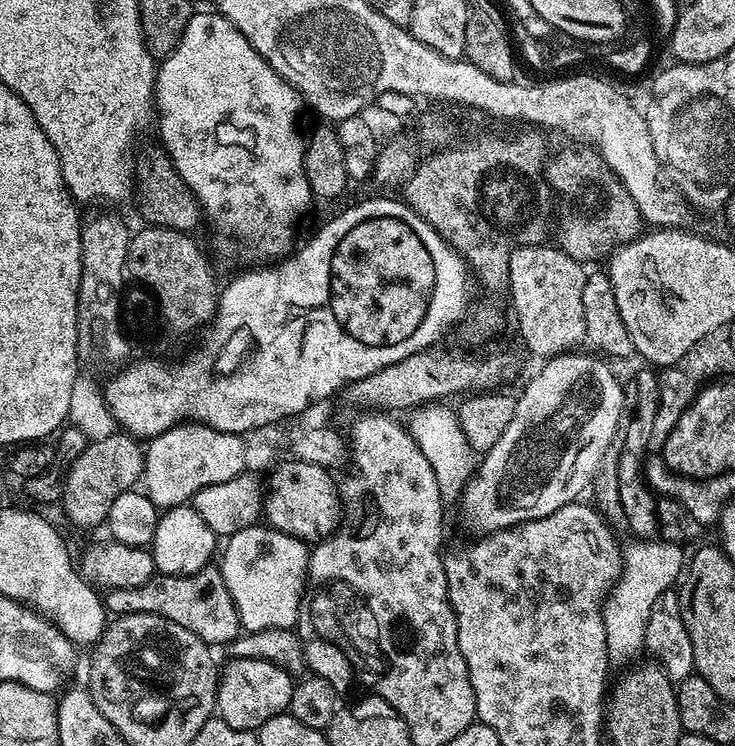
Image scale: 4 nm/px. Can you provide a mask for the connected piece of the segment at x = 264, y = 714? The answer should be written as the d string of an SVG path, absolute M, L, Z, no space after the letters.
M232 658L229 661L225 668L223 665L216 685L216 712L220 719L225 720L230 726L235 728L258 730L270 718L283 716L289 711L292 703L292 689L294 687L294 680L289 672L265 660Z

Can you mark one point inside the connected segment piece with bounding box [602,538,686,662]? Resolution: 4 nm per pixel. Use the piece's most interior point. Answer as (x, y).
(650, 567)

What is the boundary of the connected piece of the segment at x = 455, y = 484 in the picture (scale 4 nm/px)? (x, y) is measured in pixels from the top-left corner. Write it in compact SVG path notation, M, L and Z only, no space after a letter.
M439 403L424 406L415 413L412 422L407 423L407 429L411 432L418 450L422 450L426 462L430 462L430 470L434 470L434 479L438 481L438 494L444 499L445 505L459 501L464 495L464 487L476 472L478 454L466 440L460 425L460 417L455 411L442 408Z

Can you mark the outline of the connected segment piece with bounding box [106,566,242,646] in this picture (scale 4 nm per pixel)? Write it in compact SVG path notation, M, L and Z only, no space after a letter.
M216 566L203 568L189 576L156 574L137 588L109 591L106 596L106 608L116 618L134 614L161 616L178 626L186 626L186 630L198 634L198 638L202 638L209 646L231 645L242 632L234 598L230 598L230 590L226 590L226 582Z

